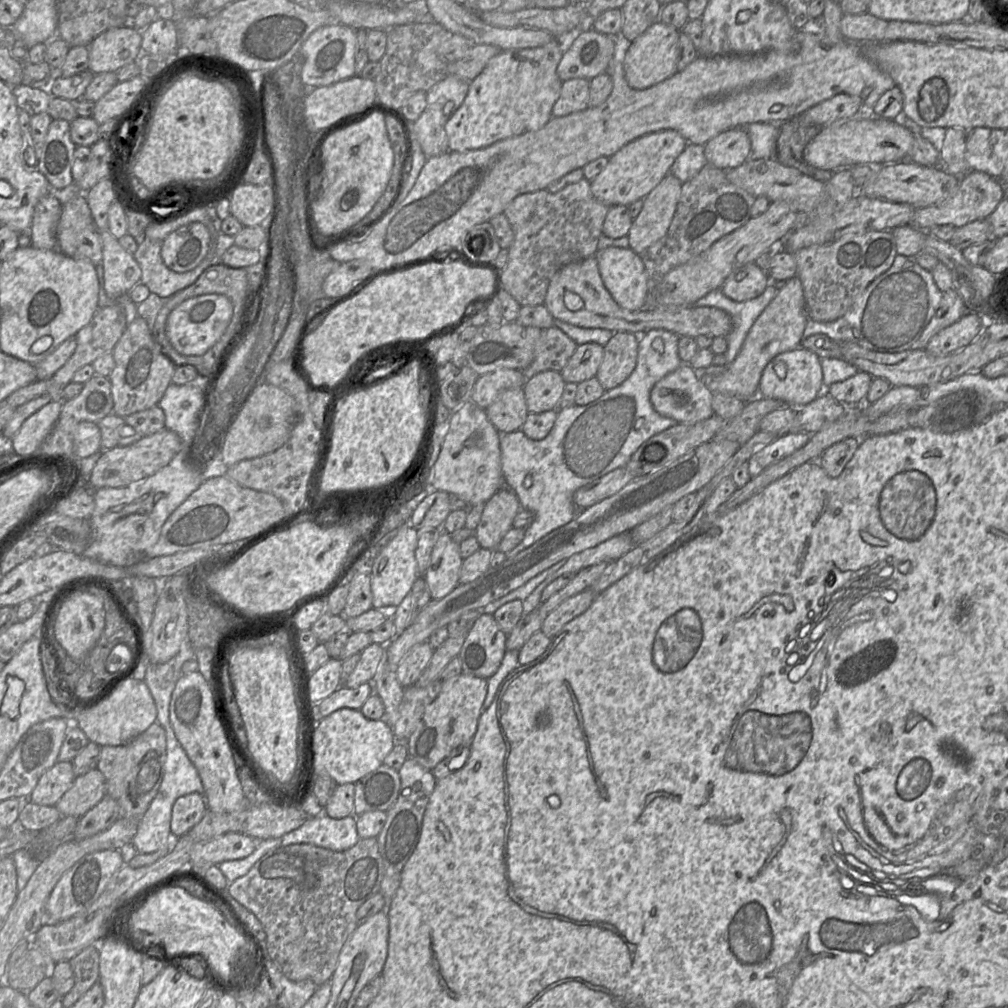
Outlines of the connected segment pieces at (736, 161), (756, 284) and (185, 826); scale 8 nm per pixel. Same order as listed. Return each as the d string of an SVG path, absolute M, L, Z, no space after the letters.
M731 128L710 139L704 145L704 155L716 168L734 169L749 160L751 141L744 128Z
M752 262L734 271L720 289L733 301L743 302L760 296L770 281L767 272Z
M191 793L179 797L172 808L171 832L181 837L197 825L208 810L204 795Z

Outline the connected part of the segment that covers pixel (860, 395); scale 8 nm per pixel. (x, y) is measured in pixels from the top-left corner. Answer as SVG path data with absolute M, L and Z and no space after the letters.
M859 370L854 376L831 384L827 389L824 389L824 392L828 392L836 401L848 408L863 406L872 380L873 376Z

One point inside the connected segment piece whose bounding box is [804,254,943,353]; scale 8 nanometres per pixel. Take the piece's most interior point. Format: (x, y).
(889, 317)

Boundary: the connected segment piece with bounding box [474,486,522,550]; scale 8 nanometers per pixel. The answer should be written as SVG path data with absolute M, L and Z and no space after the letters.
M501 487L484 505L482 516L475 529L481 547L496 550L506 533L513 527L515 516L521 508L513 491Z

